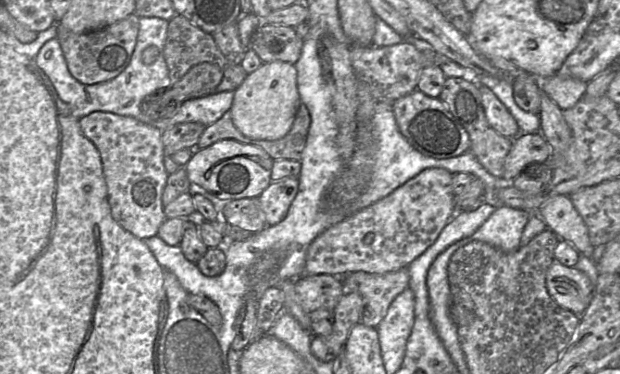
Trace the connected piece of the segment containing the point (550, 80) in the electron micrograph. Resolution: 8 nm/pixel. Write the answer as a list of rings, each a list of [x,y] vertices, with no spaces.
[[[558,74],[541,79],[541,90],[562,110],[572,108],[584,96],[586,88],[586,82]]]

